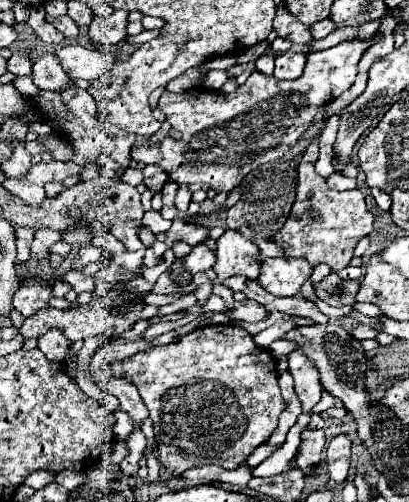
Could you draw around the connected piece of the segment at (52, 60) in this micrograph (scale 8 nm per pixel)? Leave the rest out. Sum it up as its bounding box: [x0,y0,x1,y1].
[33,52,69,90]

